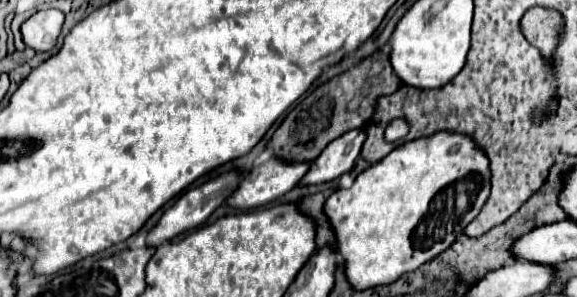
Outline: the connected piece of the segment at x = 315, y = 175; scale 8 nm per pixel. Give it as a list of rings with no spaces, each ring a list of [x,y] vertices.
[[[349,130],[337,142],[331,142],[321,156],[311,164],[311,170],[307,178],[303,178],[301,184],[319,184],[329,182],[345,172],[349,172],[355,164],[357,154],[361,152],[361,146],[365,142],[365,130]]]

